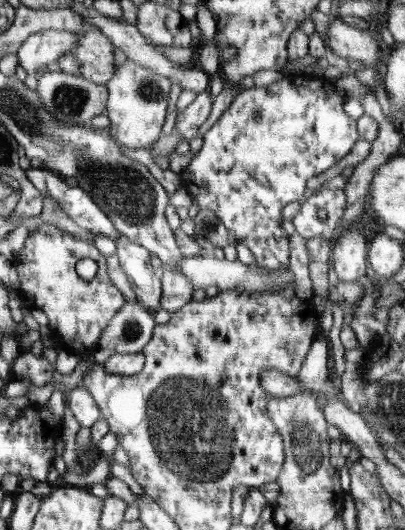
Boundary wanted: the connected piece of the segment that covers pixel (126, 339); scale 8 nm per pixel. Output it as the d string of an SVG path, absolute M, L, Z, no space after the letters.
M125 302L113 316L112 323L100 337L94 358L103 366L113 354L136 354L146 351L156 326L154 318L138 302Z

